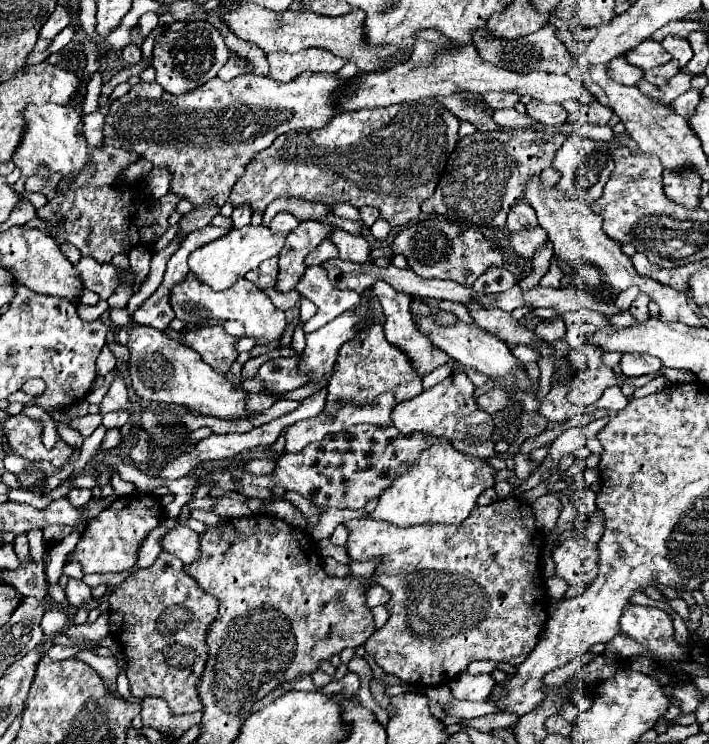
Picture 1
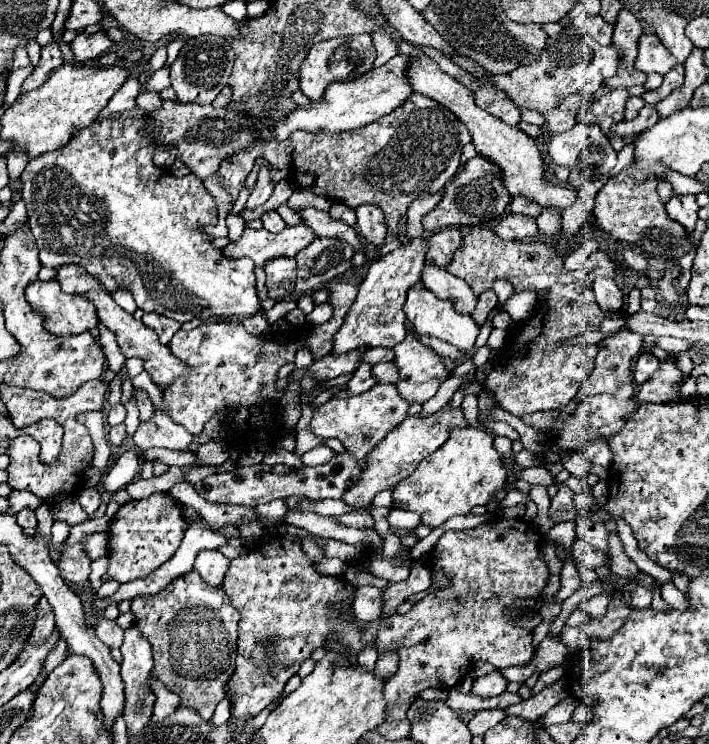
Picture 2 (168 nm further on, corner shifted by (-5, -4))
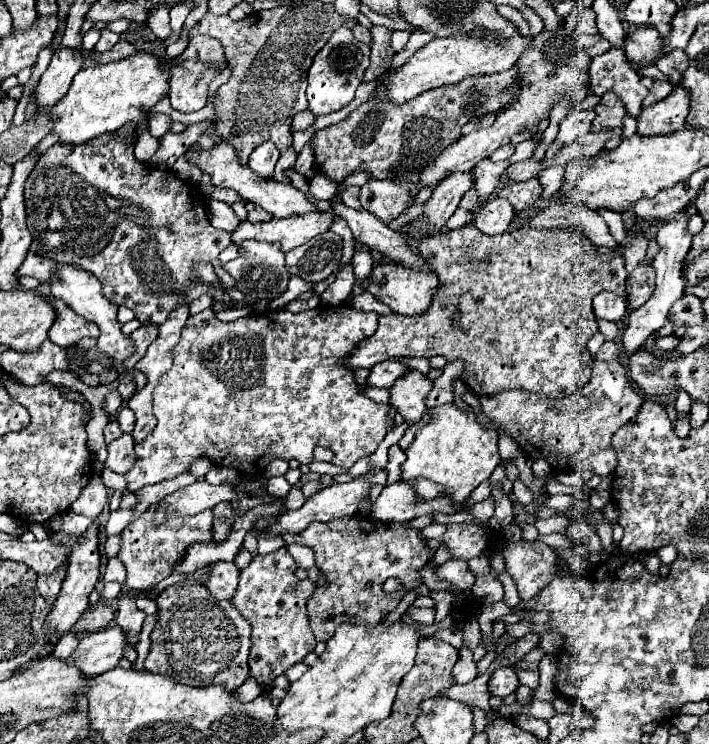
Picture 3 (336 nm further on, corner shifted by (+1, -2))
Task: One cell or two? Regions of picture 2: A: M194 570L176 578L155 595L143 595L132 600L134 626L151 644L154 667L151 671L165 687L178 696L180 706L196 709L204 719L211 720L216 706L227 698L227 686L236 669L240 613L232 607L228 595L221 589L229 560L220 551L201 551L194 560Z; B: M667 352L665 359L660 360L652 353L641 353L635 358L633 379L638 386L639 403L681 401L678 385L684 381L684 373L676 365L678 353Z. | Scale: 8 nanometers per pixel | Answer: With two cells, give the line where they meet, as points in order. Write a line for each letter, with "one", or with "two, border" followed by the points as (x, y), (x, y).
A: two, border (194, 570), (209, 584), (220, 588)
B: two, border (660, 360), (659, 366), (638, 387)

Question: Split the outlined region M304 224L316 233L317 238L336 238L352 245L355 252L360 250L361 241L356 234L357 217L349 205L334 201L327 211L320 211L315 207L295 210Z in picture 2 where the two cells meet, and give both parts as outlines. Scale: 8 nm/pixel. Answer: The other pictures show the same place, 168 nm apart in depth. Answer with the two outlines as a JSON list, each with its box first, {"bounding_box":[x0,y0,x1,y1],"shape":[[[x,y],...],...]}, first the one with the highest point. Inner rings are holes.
[{"bounding_box":[329,201,357,228],"shape":[[[334,201],[329,209],[329,215],[333,219],[344,221],[344,223],[353,228],[354,226],[357,226],[356,214],[349,205],[346,205],[346,203]]]},{"bounding_box":[295,207,361,252],"shape":[[[306,207],[305,209],[296,209],[295,211],[302,217],[304,224],[308,225],[308,228],[316,233],[317,238],[340,239],[352,245],[355,252],[360,250],[361,241],[356,234],[356,230],[344,223],[344,221],[333,219],[330,217],[329,212],[320,211],[315,209],[315,207]]]}]

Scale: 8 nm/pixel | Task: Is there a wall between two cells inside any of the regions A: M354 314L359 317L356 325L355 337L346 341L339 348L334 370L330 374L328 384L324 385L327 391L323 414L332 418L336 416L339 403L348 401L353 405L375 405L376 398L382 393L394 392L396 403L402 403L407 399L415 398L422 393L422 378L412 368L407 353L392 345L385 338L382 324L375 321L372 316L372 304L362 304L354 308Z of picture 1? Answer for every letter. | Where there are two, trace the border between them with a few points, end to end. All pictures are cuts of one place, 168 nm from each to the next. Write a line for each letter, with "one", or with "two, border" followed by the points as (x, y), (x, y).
A: one

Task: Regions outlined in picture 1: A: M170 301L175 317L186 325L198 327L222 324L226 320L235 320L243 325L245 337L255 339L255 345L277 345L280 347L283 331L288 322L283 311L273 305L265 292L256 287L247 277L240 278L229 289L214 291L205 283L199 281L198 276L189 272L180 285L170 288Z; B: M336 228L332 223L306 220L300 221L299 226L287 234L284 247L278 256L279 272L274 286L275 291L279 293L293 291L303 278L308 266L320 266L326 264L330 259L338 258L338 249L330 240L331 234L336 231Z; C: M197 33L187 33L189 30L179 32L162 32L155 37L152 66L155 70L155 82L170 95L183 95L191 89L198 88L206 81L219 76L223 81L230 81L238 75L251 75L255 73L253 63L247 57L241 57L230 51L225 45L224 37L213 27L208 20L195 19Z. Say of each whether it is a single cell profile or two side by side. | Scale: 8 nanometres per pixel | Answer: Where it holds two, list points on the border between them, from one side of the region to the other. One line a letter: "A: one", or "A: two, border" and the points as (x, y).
A: one
B: two, border (329, 239), (326, 238), (320, 242), (306, 255), (304, 261), (307, 266)
C: two, border (230, 51), (228, 58), (218, 70), (218, 75)

